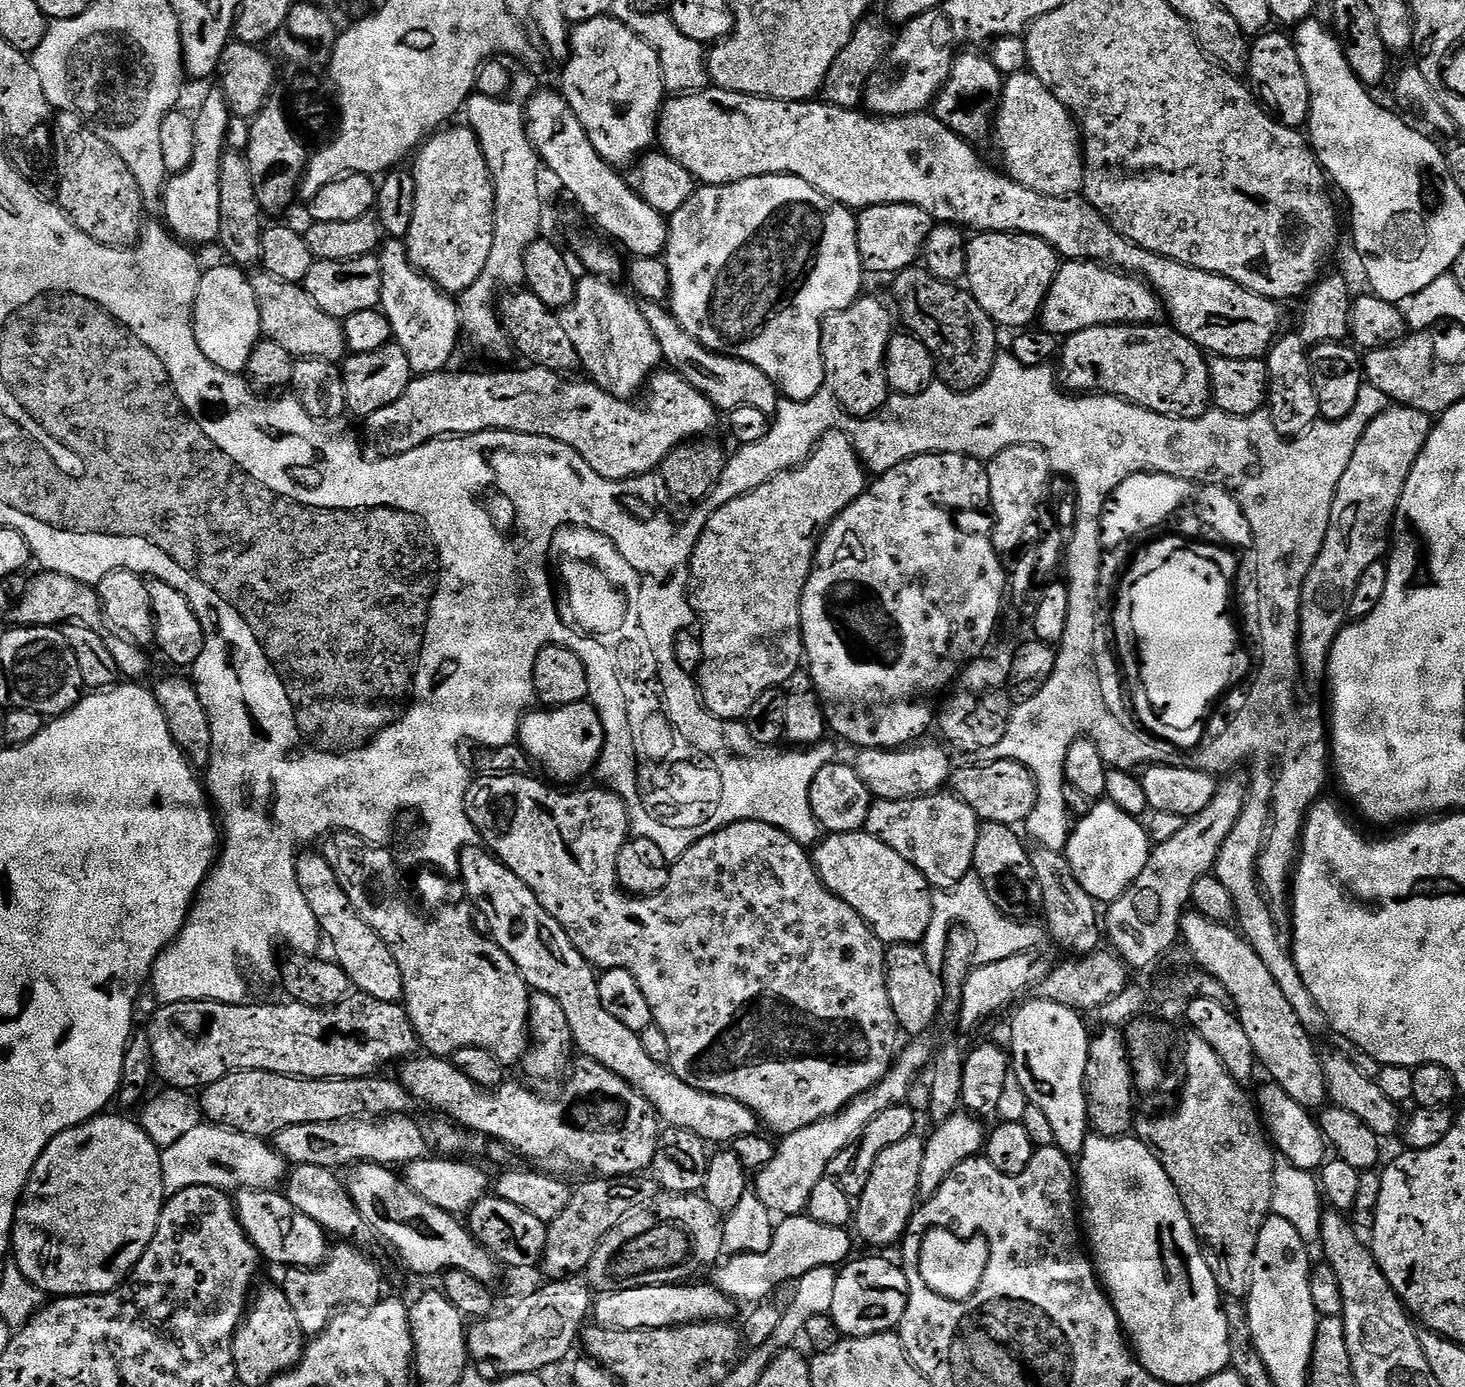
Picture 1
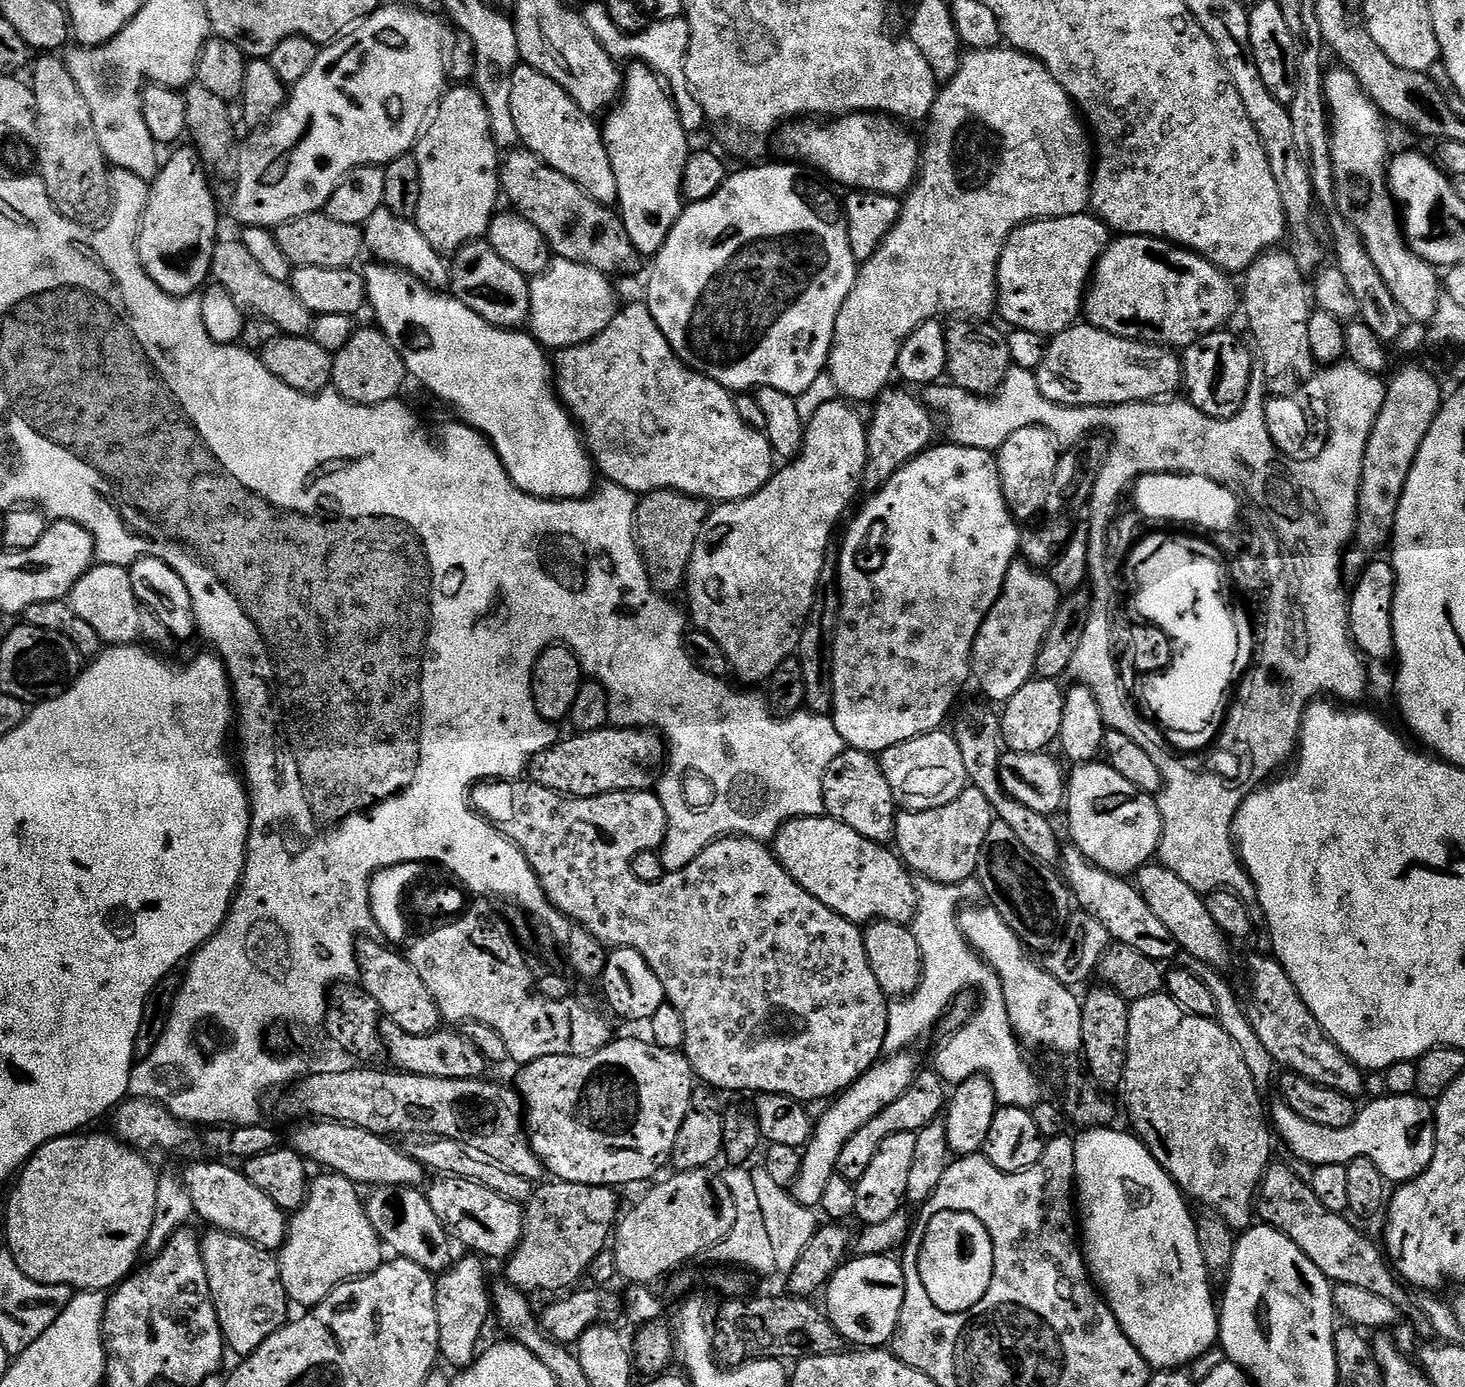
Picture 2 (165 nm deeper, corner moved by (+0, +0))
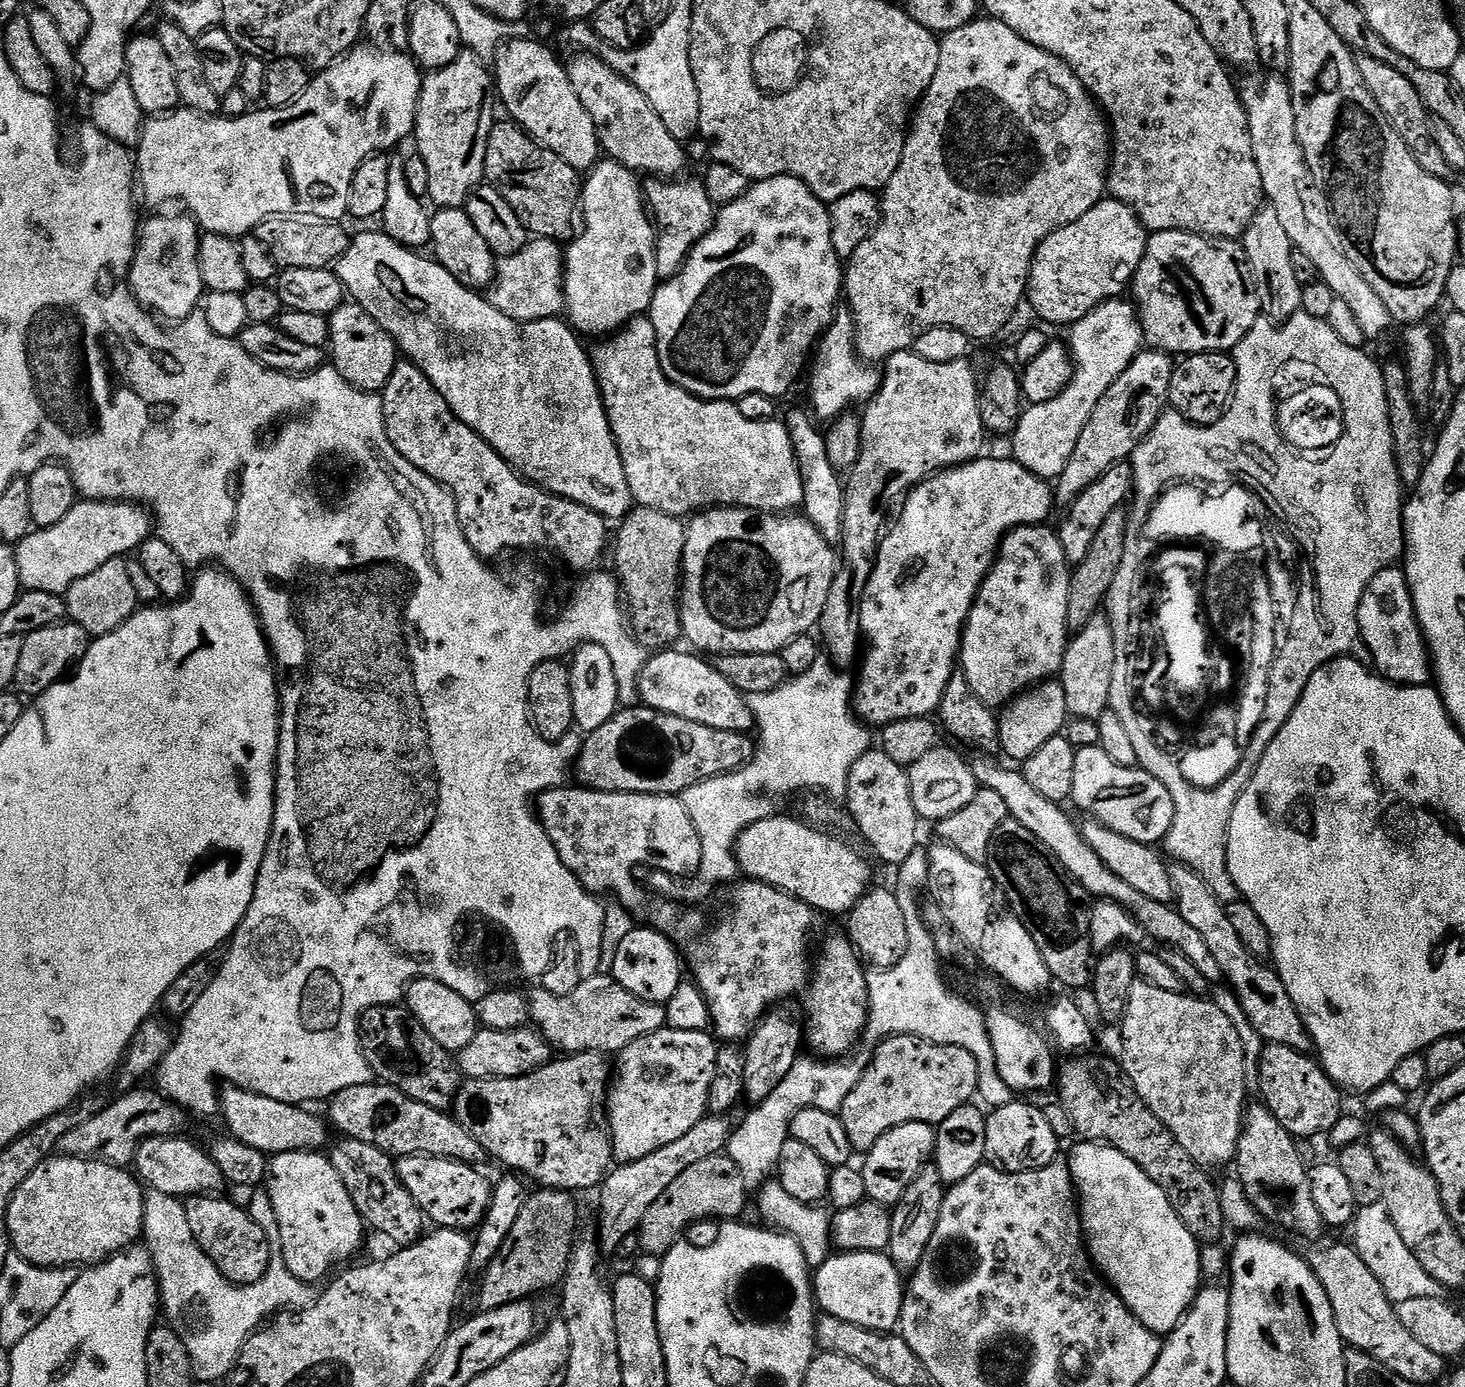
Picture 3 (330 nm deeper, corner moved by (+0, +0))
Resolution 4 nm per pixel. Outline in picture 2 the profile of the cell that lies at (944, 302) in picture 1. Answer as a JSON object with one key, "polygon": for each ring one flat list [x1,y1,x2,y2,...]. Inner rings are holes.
{"polygon":[[968,318,953,319,946,328,946,350,947,375,951,383,975,396,995,396,1004,385,1009,368,1013,367,1007,335,991,328,988,322,973,322]]}

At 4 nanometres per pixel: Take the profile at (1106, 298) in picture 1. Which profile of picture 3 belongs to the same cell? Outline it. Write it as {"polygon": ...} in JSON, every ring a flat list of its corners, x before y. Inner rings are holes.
{"polygon":[[1153,232,1149,235,1144,257,1130,281,1130,293,1136,299,1134,312,1138,317,1143,343,1149,349,1166,352,1176,358,1207,352,1231,353,1239,349,1242,338,1250,333,1262,311,1252,285,1252,275,1242,271,1232,247,1229,241,1193,232]]}

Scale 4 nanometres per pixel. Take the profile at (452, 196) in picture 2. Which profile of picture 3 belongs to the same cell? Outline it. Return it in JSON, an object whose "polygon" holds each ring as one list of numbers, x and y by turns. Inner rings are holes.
{"polygon":[[460,54,456,60,444,68,429,71,424,85,419,85,416,96,416,140,415,155,426,162,426,171,430,174,427,199,436,203,437,209,460,208,468,199,476,184,476,176,472,173,472,151,476,148,476,135,480,132,480,111,484,108,484,99,490,96,490,76,472,54]]}

